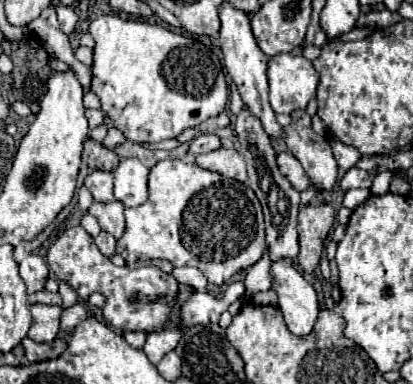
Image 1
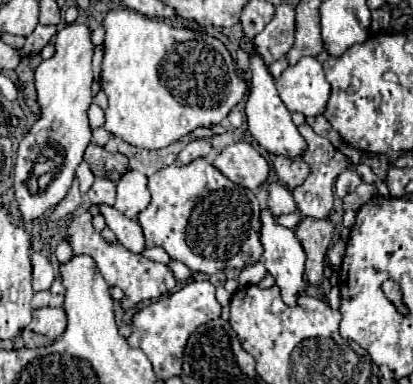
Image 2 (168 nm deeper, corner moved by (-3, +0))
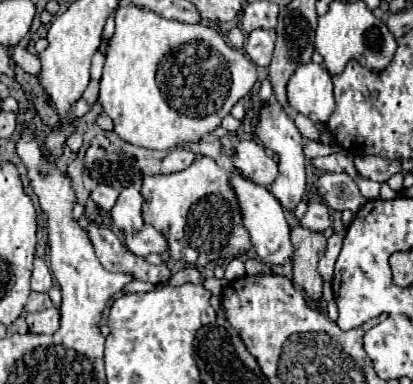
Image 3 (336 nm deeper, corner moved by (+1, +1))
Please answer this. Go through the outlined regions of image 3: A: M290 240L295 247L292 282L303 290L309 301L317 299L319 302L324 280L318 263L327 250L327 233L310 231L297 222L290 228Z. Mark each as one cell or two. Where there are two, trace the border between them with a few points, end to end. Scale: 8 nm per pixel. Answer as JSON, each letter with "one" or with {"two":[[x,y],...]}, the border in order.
{"A":"one"}

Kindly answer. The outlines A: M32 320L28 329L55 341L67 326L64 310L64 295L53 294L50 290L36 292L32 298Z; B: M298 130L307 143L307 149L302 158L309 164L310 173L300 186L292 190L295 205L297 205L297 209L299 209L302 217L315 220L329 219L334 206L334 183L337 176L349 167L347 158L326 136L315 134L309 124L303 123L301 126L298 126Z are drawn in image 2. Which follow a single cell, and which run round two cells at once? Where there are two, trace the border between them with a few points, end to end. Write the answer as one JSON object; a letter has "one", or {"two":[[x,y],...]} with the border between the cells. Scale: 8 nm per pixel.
{"A":{"two":[[63,307],[43,306],[34,309]]},"B":"one"}

